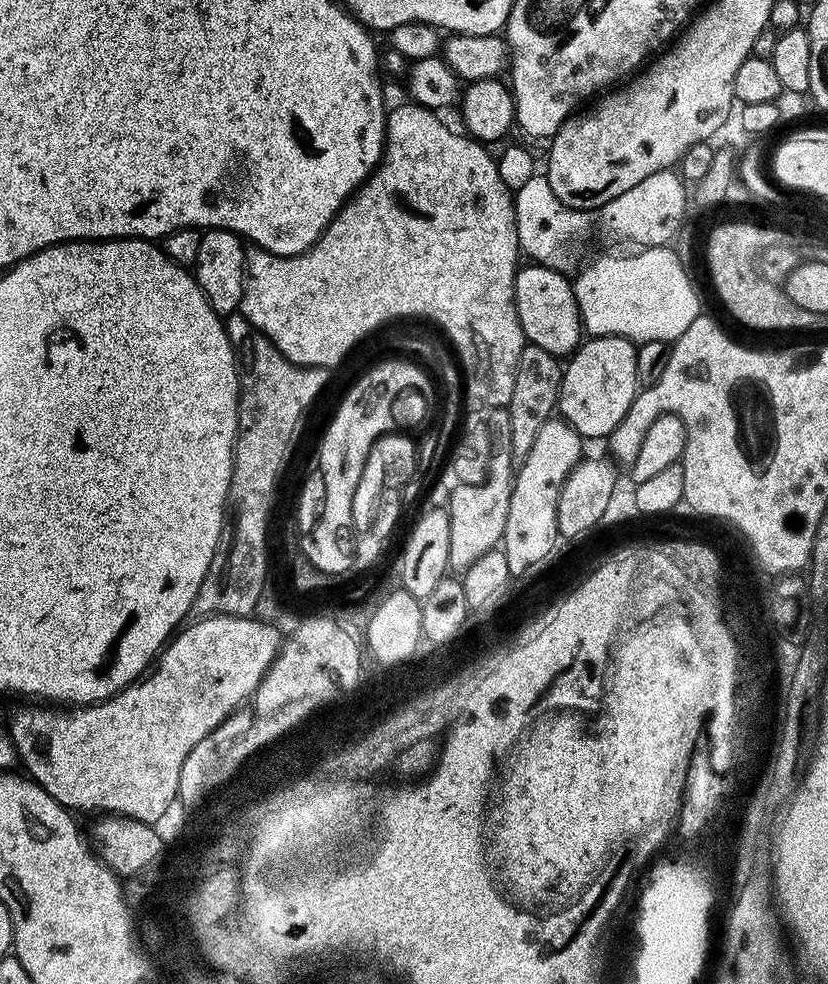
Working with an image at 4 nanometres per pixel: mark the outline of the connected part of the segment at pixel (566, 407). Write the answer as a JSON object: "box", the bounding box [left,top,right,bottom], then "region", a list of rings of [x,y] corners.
{"box":[558,336,638,438],"region":[[[593,336],[563,365],[558,412],[581,438],[611,436],[630,410],[638,391],[636,349],[637,345],[624,336]]]}

